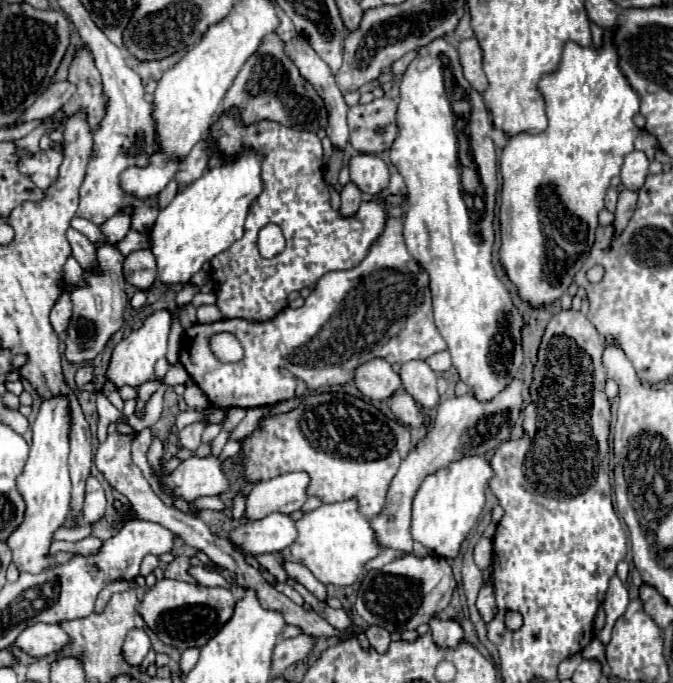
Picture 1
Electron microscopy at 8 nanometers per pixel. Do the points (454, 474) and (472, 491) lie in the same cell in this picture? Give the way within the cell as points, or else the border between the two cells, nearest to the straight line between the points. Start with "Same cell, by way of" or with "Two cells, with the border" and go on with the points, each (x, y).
Same cell, by way of (476, 485)

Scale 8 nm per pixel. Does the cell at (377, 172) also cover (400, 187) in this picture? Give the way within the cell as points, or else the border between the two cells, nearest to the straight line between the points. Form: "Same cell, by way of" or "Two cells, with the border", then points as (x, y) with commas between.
Two cells, with the border (376, 197), (378, 194), (380, 194), (380, 192), (383, 192), (386, 188), (388, 188), (388, 184), (390, 183), (390, 176), (393, 171)

